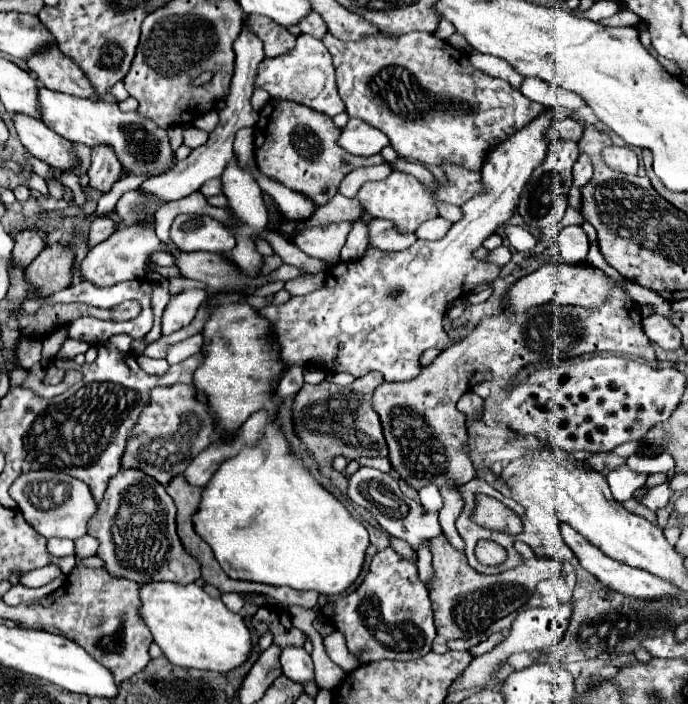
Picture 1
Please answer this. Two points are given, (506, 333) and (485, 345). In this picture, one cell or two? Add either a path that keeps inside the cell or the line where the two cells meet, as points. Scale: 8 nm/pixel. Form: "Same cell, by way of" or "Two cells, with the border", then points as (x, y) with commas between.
Same cell, by way of (495, 338)

